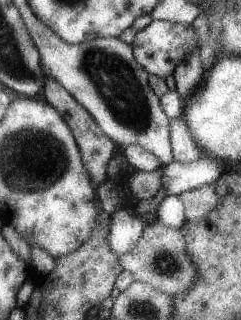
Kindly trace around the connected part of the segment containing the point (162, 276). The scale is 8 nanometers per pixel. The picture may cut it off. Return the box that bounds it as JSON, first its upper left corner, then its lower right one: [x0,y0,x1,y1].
[119,220,195,295]

